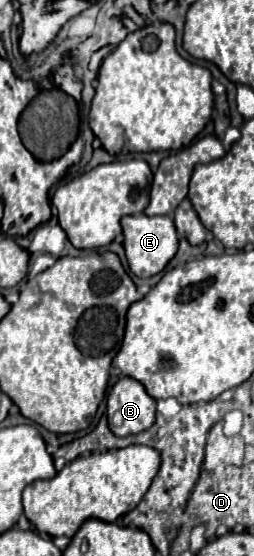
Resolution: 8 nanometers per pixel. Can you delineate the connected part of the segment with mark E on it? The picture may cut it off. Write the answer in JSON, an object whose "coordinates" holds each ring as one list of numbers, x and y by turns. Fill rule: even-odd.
{"coordinates":[[131,214,121,220,123,226,123,248,129,262,129,270,139,278,149,278,159,274,167,262,175,256,179,238,175,232,175,224,171,216,145,216,145,214]]}

